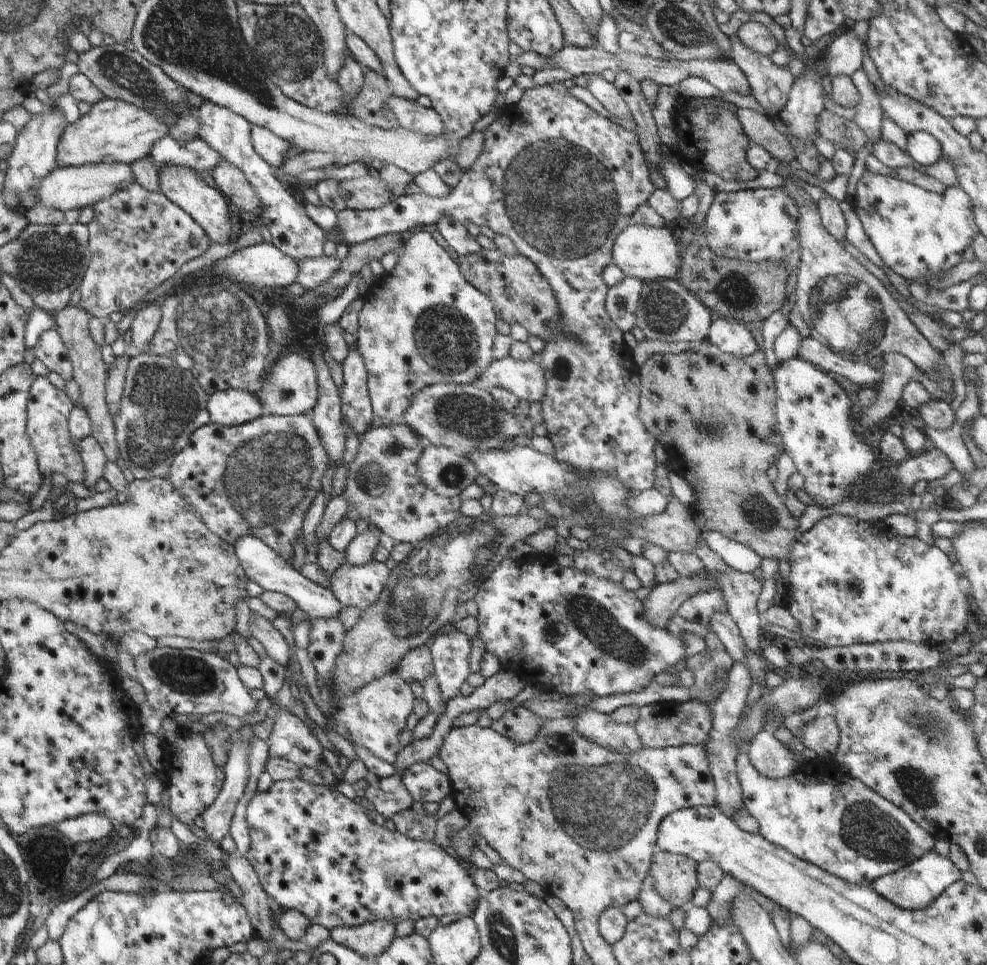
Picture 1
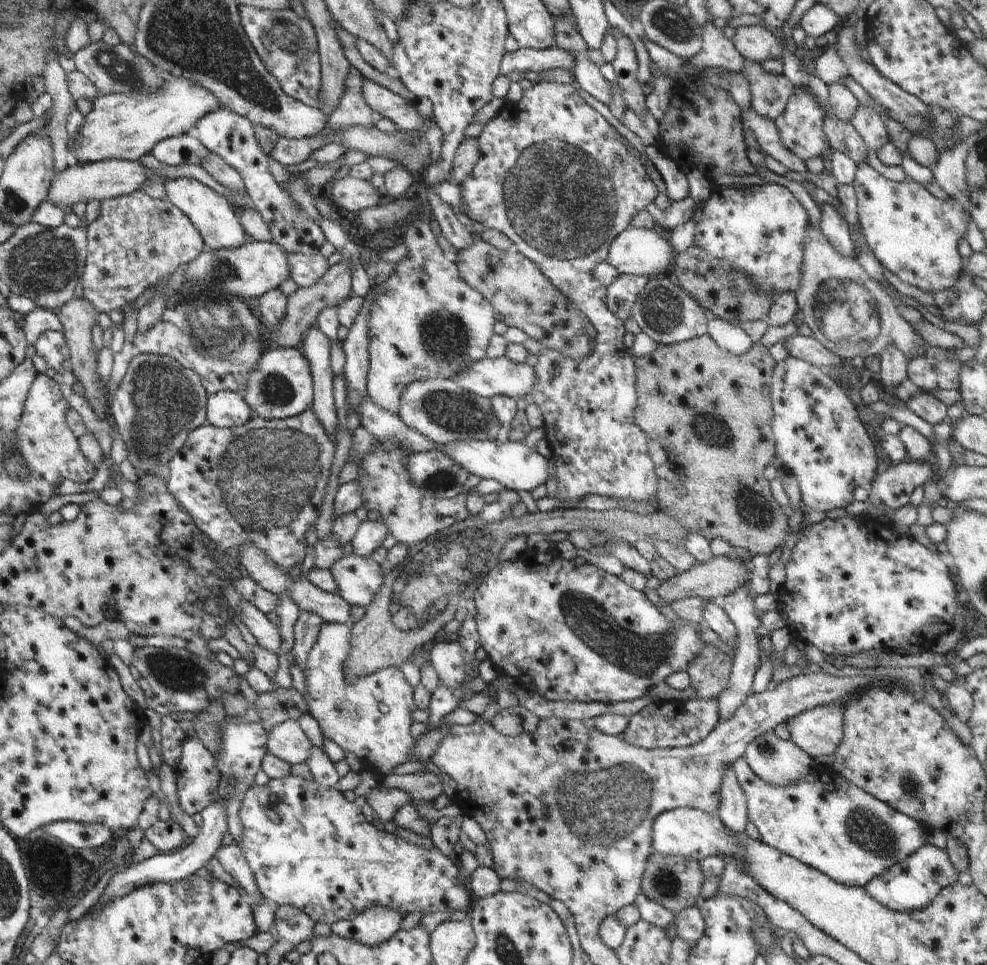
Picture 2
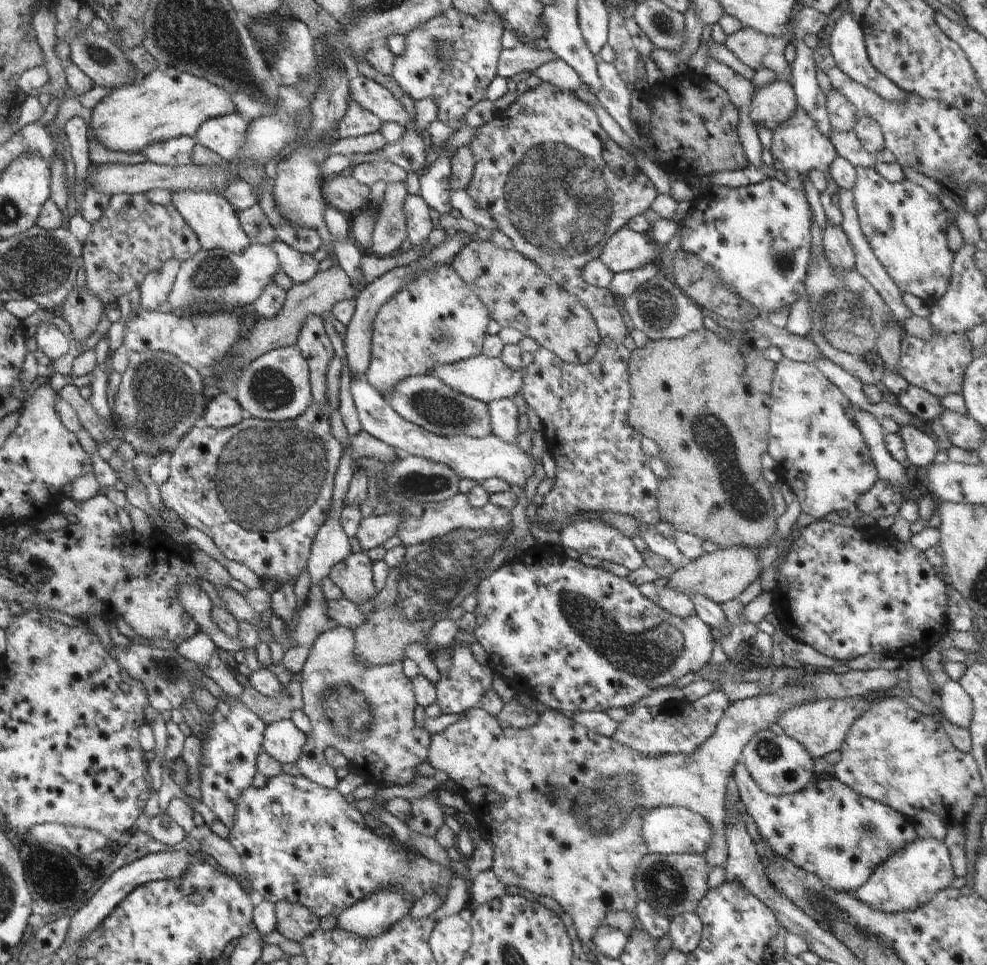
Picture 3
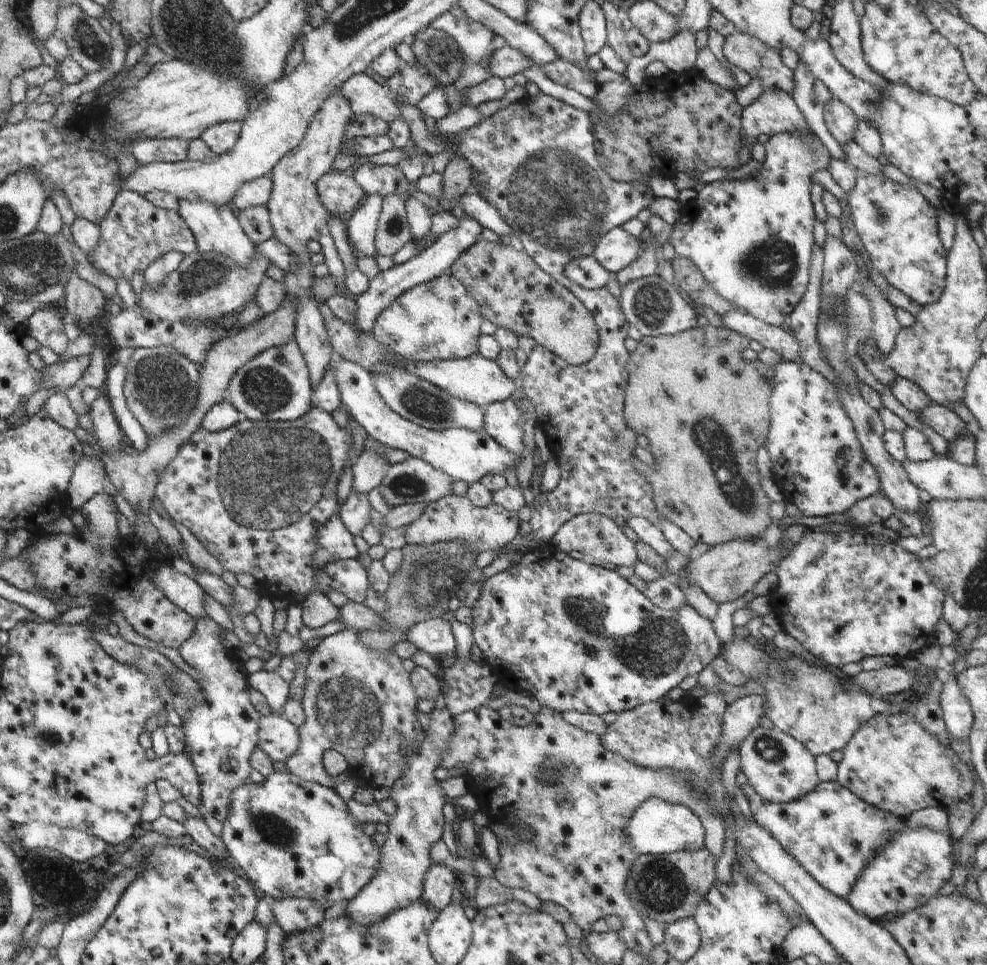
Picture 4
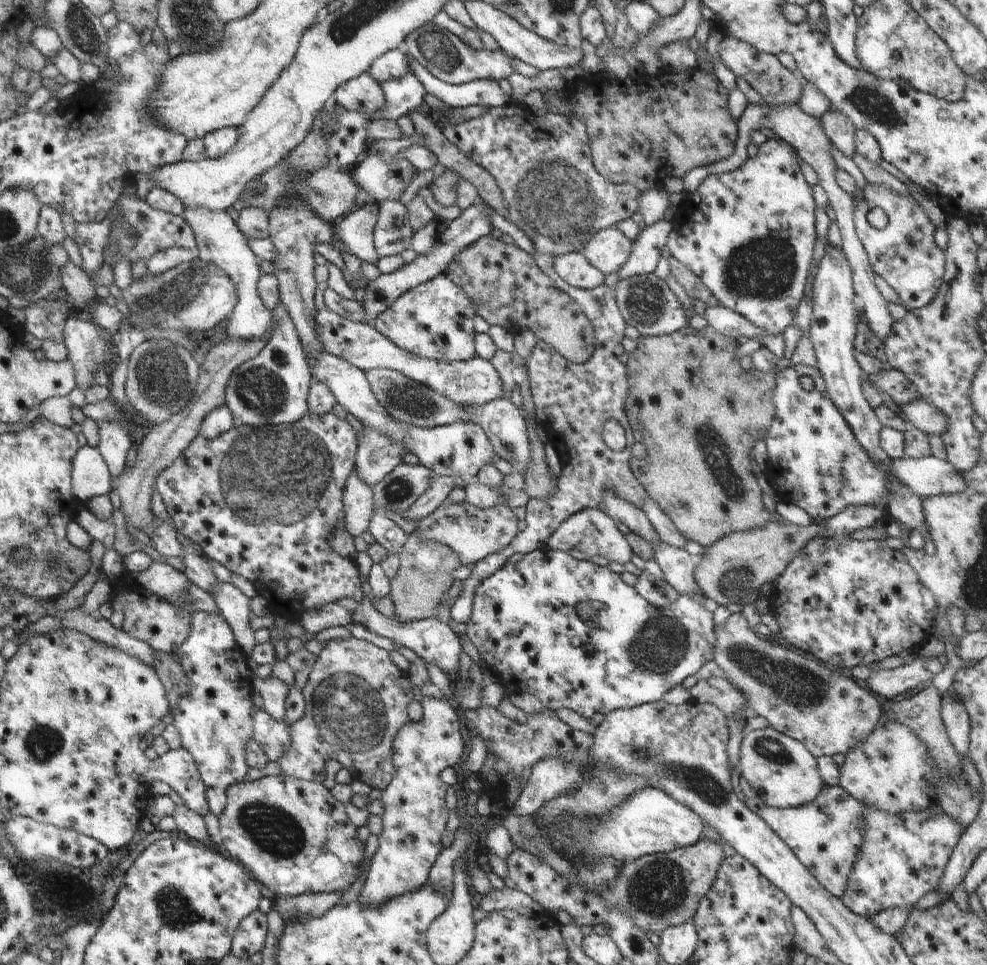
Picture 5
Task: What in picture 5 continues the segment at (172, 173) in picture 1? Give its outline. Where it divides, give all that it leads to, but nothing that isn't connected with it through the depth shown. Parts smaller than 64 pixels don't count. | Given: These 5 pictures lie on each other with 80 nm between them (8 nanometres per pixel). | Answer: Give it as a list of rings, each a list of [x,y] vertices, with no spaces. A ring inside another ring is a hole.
[[[184,207],[182,218],[190,225],[197,240],[199,258],[207,263],[214,263],[226,273],[237,290],[237,303],[224,327],[228,339],[261,339],[267,335],[273,314],[262,302],[257,293],[260,260],[248,246],[247,238],[226,211],[213,211],[207,208]]]

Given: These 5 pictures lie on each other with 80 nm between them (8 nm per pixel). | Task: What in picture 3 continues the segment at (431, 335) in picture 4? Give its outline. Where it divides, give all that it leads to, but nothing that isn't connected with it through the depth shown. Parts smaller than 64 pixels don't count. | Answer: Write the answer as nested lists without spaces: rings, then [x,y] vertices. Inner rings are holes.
[[[448,263],[437,264],[433,267],[426,267],[421,273],[418,273],[413,279],[404,283],[387,301],[384,301],[377,310],[375,319],[373,320],[373,335],[371,338],[371,355],[370,371],[366,372],[368,382],[386,399],[388,391],[395,387],[403,378],[415,377],[416,375],[428,375],[436,367],[463,361],[482,352],[484,337],[488,334],[486,328],[490,322],[490,315],[483,302],[474,294],[473,290],[456,274],[456,271]]]

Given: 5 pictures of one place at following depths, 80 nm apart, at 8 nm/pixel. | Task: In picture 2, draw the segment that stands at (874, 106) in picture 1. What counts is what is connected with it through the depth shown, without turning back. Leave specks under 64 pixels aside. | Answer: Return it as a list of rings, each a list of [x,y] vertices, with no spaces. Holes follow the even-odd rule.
[[[859,105],[851,118],[851,125],[872,151],[877,151],[882,145],[890,142],[886,125],[874,107]]]

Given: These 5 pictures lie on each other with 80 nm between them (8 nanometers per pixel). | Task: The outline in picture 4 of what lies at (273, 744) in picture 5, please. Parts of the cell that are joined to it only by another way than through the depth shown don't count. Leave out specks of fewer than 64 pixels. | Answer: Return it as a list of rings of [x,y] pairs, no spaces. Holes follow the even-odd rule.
[[[272,717],[263,719],[258,734],[258,746],[274,762],[286,762],[298,750],[298,728],[290,722]]]

